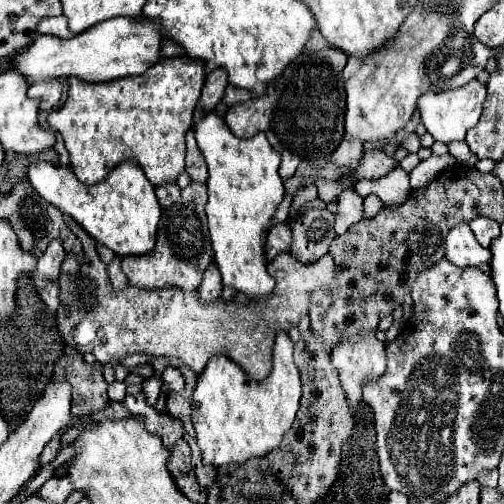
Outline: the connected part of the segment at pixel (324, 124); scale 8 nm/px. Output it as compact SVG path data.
M325 47L325 49L305 49L293 63L289 63L283 73L269 83L265 95L249 99L247 103L231 105L225 121L233 135L237 137L253 137L263 131L273 145L275 151L281 153L281 169L279 175L283 179L293 177L297 165L303 161L311 161L317 157L329 157L345 135L345 83L343 83L343 67L347 63L347 55L341 49Z

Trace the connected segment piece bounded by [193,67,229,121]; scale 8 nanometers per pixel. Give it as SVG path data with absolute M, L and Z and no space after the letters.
M215 69L207 75L207 81L205 81L205 87L203 87L203 93L201 93L201 99L195 107L195 121L201 119L203 115L207 115L209 111L215 109L215 105L223 99L225 95L225 87L227 87L229 79L227 79L227 71L225 69Z

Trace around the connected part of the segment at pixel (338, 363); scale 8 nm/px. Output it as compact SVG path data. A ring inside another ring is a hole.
M375 331L365 337L341 341L331 353L333 365L339 371L349 405L355 409L361 401L361 385L383 375L387 367L385 345L375 337Z

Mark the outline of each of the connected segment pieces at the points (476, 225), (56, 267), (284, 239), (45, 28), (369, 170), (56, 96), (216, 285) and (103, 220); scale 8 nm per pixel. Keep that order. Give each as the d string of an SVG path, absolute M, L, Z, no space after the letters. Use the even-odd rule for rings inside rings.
M479 215L479 217L473 219L469 225L471 225L473 235L477 237L477 241L479 241L483 247L489 247L489 243L499 235L499 223L493 221L493 219L489 219L489 217Z
M53 239L49 243L47 251L39 257L39 263L37 263L37 269L35 269L35 275L33 275L35 285L39 287L45 281L57 279L59 273L61 273L61 261L63 259L65 259L63 243L61 243L61 239Z
M277 223L269 229L267 235L267 259L271 261L279 253L285 253L291 243L291 225L289 223Z
M63 15L41 19L39 25L37 25L37 33L41 33L41 35L55 35L55 37L61 37L61 39L71 39L73 37L73 33L67 27L67 19Z
M373 149L373 151L365 151L361 165L355 169L353 177L355 179L377 179L387 175L389 171L393 171L397 167L397 161L387 157L381 149Z
M51 79L43 83L37 81L29 87L29 97L41 99L41 111L55 109L61 101L61 93L63 93L63 83L59 79Z
M215 261L205 269L203 273L203 281L199 285L199 295L205 303L213 303L215 299L221 297L221 291L223 291L223 283L221 283L221 275L219 275L219 269L215 265Z
M47 161L29 165L29 183L35 191L55 205L61 213L71 215L95 241L109 247L117 255L143 255L155 247L161 205L155 197L155 185L145 177L143 169L133 161L119 163L97 185L81 183L71 167L57 167Z

